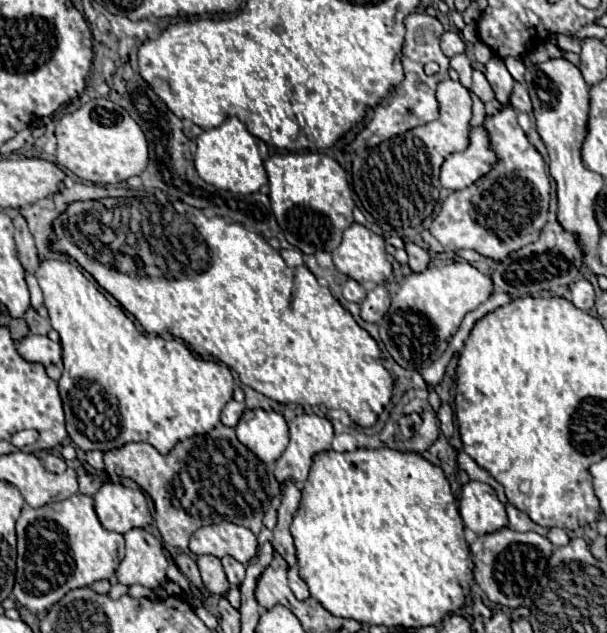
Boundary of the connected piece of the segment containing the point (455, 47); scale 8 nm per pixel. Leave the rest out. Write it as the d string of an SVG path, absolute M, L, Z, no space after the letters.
M448 30L448 32L444 32L444 34L440 36L440 48L442 48L442 52L444 52L448 58L452 58L452 56L464 52L464 42L462 42L462 38L460 38L458 32Z

